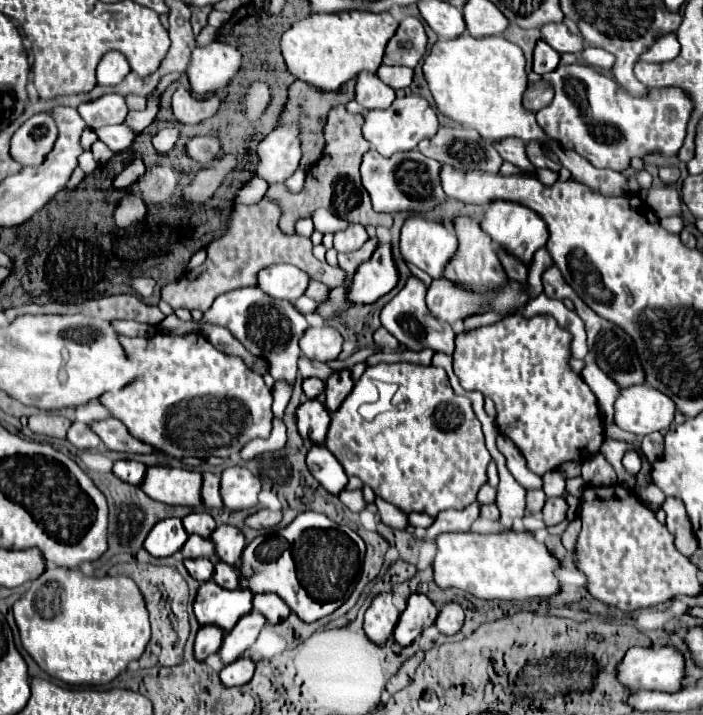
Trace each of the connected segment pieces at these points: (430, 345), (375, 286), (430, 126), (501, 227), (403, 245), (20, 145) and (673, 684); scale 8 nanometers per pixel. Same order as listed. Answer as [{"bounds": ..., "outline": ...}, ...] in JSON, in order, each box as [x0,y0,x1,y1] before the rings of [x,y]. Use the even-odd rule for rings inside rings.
[{"bounds":[381,277,455,355],"outline":[[[407,277],[405,287],[399,289],[399,293],[381,309],[381,323],[383,327],[407,349],[411,351],[423,351],[423,349],[433,349],[433,351],[441,351],[451,355],[455,345],[455,331],[451,329],[451,325],[435,319],[431,315],[431,311],[425,305],[425,285],[421,279],[417,277]]]},{"bounds":[347,245,397,305],"outline":[[[379,245],[369,261],[361,263],[347,287],[351,305],[375,303],[381,295],[389,293],[397,283],[397,269],[393,265],[391,247]]]},{"bounds":[363,95,439,157],"outline":[[[405,95],[401,99],[395,99],[393,105],[387,109],[371,109],[365,117],[363,137],[367,137],[373,149],[389,157],[399,151],[411,151],[413,147],[417,147],[421,139],[435,135],[437,129],[439,129],[439,121],[431,105],[421,95]]]},{"bounds":[481,201,547,265],"outline":[[[493,201],[485,213],[485,219],[481,221],[483,231],[501,247],[507,247],[507,251],[511,251],[511,255],[519,257],[525,265],[531,263],[531,257],[537,249],[545,247],[547,243],[547,225],[543,223],[543,219],[539,215],[535,215],[535,211],[519,205],[519,203],[511,203],[511,201]]]},{"bounds":[399,215,455,277],"outline":[[[409,215],[403,223],[399,239],[401,255],[431,277],[441,277],[455,247],[455,233],[439,221],[425,219],[423,215]]]},{"bounds":[11,113,57,167],"outline":[[[45,113],[33,115],[11,137],[11,157],[23,167],[41,165],[45,155],[53,149],[55,139],[57,129],[53,119]]]},{"bounds":[619,647,685,693],"outline":[[[651,647],[653,651],[627,651],[627,655],[623,657],[623,665],[619,665],[619,681],[629,687],[629,691],[641,691],[641,689],[649,689],[649,691],[667,691],[667,693],[675,693],[683,687],[683,679],[685,679],[685,659],[679,653],[679,649],[675,647]]]}]

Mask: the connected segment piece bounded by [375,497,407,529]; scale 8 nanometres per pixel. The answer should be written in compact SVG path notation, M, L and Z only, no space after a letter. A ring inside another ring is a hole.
M375 497L375 505L379 509L379 517L383 523L387 523L389 527L395 527L395 529L405 529L407 527L407 515L399 509L395 509L389 501L381 499L381 497Z

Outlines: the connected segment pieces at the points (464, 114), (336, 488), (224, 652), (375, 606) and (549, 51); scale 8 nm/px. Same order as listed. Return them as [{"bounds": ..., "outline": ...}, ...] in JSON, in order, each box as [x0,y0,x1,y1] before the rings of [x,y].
[{"bounds":[423,33,629,197],"outline":[[[463,33],[457,39],[439,39],[423,59],[423,75],[437,103],[437,109],[459,125],[479,131],[483,139],[495,141],[501,137],[519,137],[525,143],[539,141],[545,149],[555,153],[559,157],[559,163],[571,171],[571,177],[575,177],[583,185],[595,189],[597,193],[603,193],[605,197],[629,193],[627,179],[621,173],[615,173],[611,169],[595,169],[579,153],[563,149],[557,141],[551,141],[535,123],[535,117],[523,109],[521,95],[527,87],[525,57],[523,51],[505,37],[473,37]]]},{"bounds":[307,445,347,495],"outline":[[[313,445],[307,453],[307,467],[311,475],[333,495],[339,495],[347,485],[347,475],[341,463],[325,445]]]},{"bounds":[219,609,265,665],"outline":[[[253,609],[251,613],[243,615],[243,619],[239,619],[239,623],[223,637],[223,645],[219,649],[219,657],[223,665],[237,661],[239,655],[243,655],[255,643],[263,625],[265,625],[265,619],[263,615],[259,615],[259,611]]]},{"bounds":[365,593,399,645],"outline":[[[379,593],[371,601],[371,607],[365,611],[365,633],[371,641],[383,645],[391,635],[397,619],[399,609],[393,603],[393,593]]]},{"bounds":[533,41,559,75],"outline":[[[539,41],[533,51],[533,71],[543,75],[553,71],[557,65],[559,65],[559,53],[553,47],[549,47],[545,41]]]}]

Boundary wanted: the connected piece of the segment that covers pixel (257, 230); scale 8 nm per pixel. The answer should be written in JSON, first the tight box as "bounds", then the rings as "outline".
{"bounds":[161,199,347,311],"outline":[[[261,199],[255,205],[237,205],[229,215],[227,231],[219,239],[213,239],[207,245],[205,263],[201,267],[193,269],[185,277],[185,281],[165,285],[161,289],[161,299],[165,303],[169,303],[173,309],[185,307],[189,311],[191,309],[207,311],[211,307],[211,303],[215,301],[215,297],[219,297],[221,293],[231,291],[231,289],[241,289],[241,287],[255,287],[257,273],[261,269],[267,269],[269,265],[277,265],[277,263],[295,265],[295,267],[303,269],[305,273],[309,273],[311,279],[323,281],[331,289],[341,287],[345,283],[343,279],[347,279],[347,273],[343,269],[317,261],[311,253],[311,241],[297,233],[285,235],[277,227],[277,221],[279,221],[279,207],[275,207],[275,203],[271,203],[267,199]]]}

